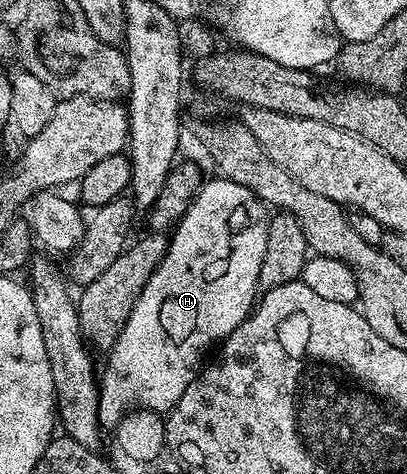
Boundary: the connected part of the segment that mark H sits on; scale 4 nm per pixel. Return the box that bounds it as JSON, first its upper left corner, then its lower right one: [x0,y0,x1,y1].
[98,177,269,430]

